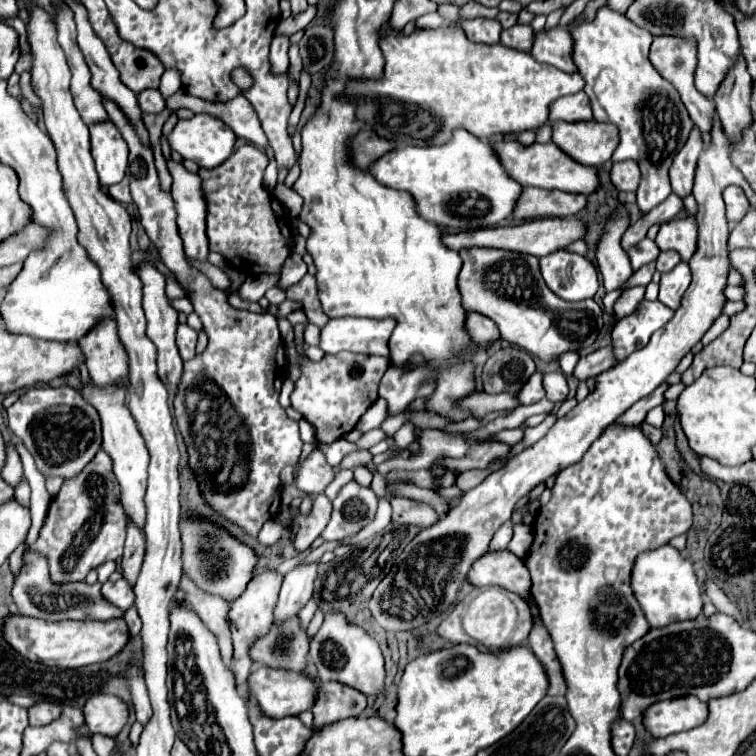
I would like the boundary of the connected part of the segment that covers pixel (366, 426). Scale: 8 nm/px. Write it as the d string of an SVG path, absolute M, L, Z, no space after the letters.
M378 398L368 410L366 414L360 418L360 422L356 424L356 430L360 430L362 434L366 434L368 430L380 428L380 424L388 418L388 404L384 398Z

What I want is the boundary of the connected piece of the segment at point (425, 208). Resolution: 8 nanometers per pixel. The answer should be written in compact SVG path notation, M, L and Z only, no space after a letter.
M456 130L452 136L452 142L442 146L404 146L396 148L382 158L378 158L368 168L374 178L394 190L406 190L416 198L418 212L428 218L430 222L436 222L438 226L450 226L450 228L464 228L464 230L476 230L480 226L494 226L512 216L512 210L516 208L516 202L522 196L522 184L518 184L502 166L496 150L490 142L484 142L476 136L472 136L466 130Z

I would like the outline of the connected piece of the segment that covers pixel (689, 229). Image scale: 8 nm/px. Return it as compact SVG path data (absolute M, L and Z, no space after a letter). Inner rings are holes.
M694 218L664 222L656 236L656 244L660 250L676 250L682 256L682 260L688 262L696 250L696 222L694 222Z

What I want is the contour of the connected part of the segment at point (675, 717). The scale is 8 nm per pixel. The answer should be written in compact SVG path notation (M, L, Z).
M692 696L656 702L644 712L644 726L654 738L692 730L696 726L702 726L706 720L708 720L706 702Z

